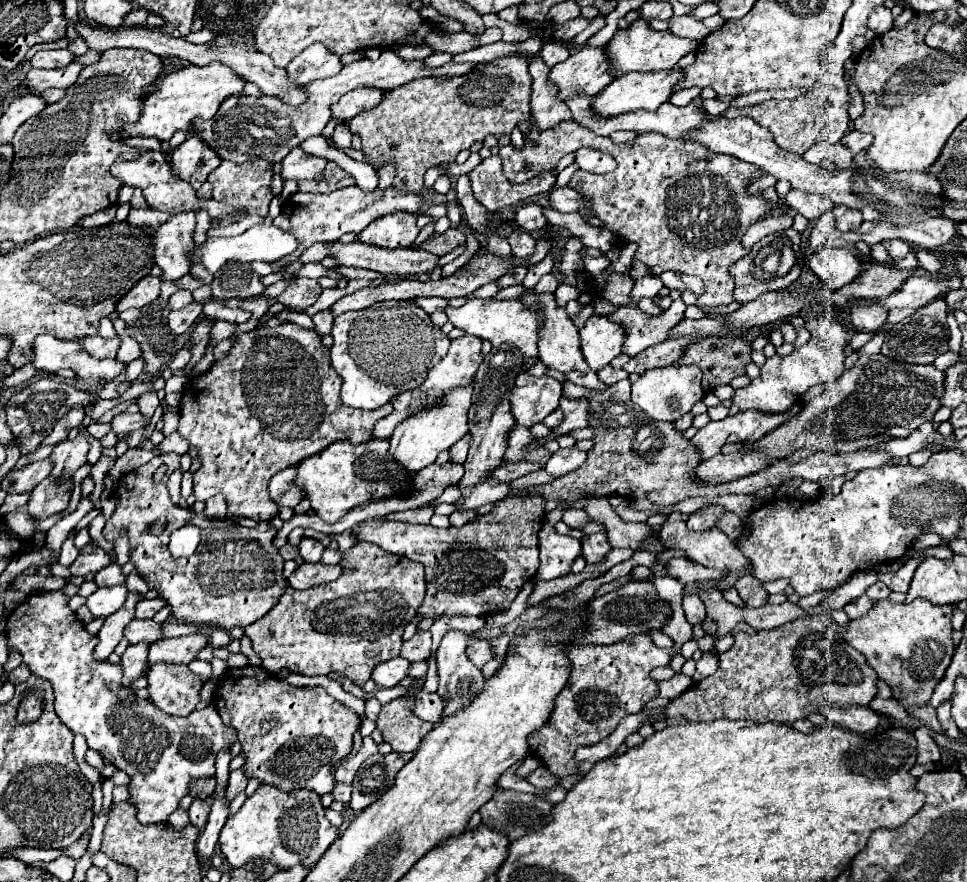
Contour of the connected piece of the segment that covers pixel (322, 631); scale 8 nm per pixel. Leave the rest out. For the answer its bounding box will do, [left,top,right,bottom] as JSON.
[244,542,426,686]

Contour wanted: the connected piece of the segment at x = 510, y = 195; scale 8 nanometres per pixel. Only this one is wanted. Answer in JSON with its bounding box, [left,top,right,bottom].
[468,156,556,212]

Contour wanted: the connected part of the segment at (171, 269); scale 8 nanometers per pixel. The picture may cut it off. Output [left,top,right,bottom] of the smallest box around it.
[154,214,194,280]

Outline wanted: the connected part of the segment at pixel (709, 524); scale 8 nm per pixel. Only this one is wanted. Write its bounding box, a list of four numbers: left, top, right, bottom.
[686,506,726,532]

